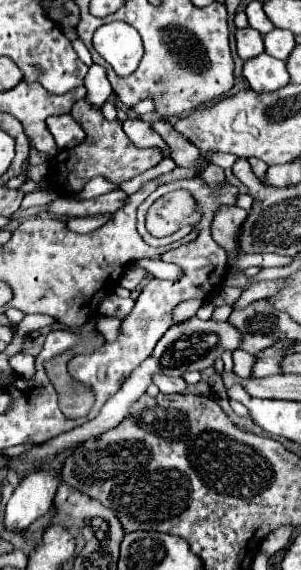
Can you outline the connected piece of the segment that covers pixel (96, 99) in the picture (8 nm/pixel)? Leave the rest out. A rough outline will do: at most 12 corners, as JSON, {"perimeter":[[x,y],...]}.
{"perimeter":[[92,65],[84,77],[86,101],[102,107],[112,95],[106,71]]}

